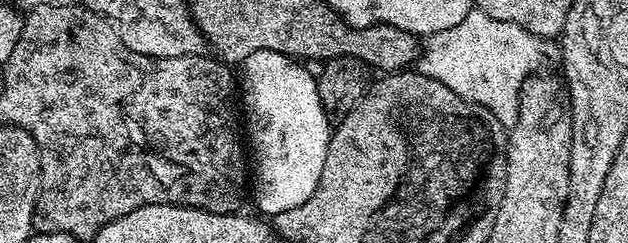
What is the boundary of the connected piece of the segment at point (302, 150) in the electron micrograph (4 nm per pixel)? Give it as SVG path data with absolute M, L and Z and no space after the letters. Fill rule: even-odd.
M255 50L255 54L246 58L239 68L239 100L243 105L247 144L252 151L253 148L257 151L256 211L266 212L261 214L269 218L275 218L283 210L295 210L295 206L303 206L303 202L315 194L315 186L319 186L319 178L323 174L323 162L327 162L331 120L320 104L314 73L309 73L305 68L308 67L304 63L275 50Z

